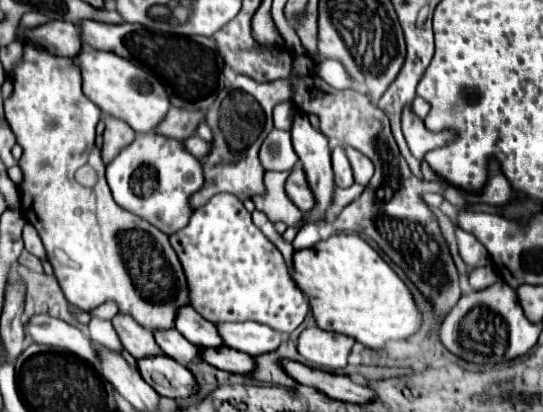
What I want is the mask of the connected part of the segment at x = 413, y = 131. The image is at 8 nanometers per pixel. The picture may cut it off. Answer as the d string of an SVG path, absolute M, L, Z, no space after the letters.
M410 105L402 109L402 131L404 131L404 137L408 141L410 151L420 161L422 161L422 155L426 151L432 151L432 149L438 149L438 147L446 147L456 137L452 133L452 129L438 131L438 133L428 131L426 125L424 125L424 119L414 115Z

